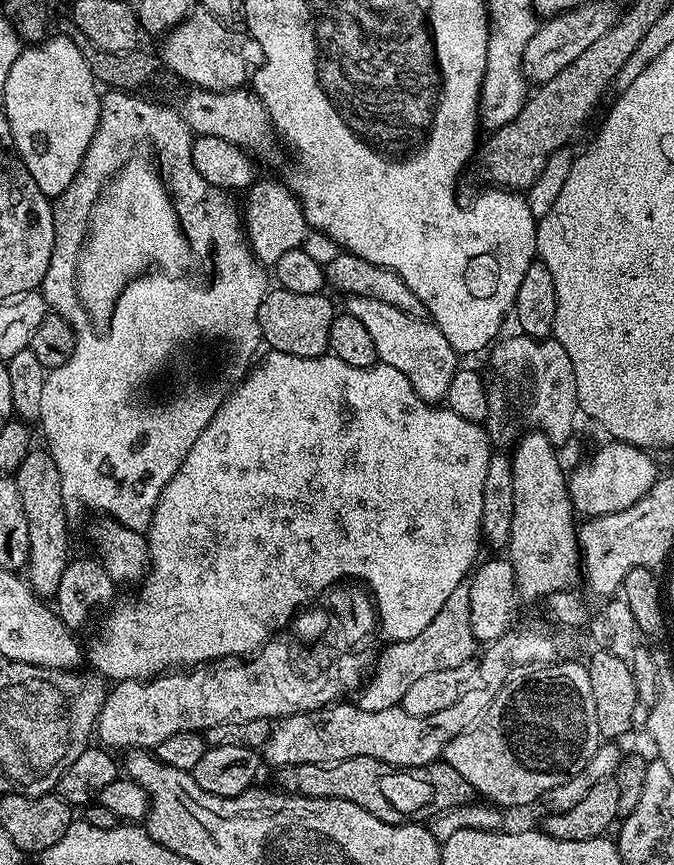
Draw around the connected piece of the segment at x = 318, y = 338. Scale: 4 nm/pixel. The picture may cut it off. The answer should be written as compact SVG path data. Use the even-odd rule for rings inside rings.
M279 286L264 293L258 310L258 322L263 343L271 351L294 354L298 358L323 356L329 351L330 328L338 308L332 305L328 294L294 294Z

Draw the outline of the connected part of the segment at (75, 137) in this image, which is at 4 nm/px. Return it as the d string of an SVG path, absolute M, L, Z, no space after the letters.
M49 35L39 44L21 47L18 58L14 58L10 75L6 78L6 90L2 93L2 110L10 122L10 134L14 138L16 152L22 158L26 170L30 170L30 178L38 182L38 190L42 190L42 194L58 198L72 184L96 133L101 99L102 92L96 76L90 70L86 58L82 58L82 50L74 46L69 36Z

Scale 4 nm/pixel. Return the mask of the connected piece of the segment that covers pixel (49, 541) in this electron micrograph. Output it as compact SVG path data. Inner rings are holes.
M33 450L26 454L26 458L22 458L22 466L16 468L14 475L18 491L22 494L22 510L26 510L26 526L30 526L30 554L26 569L26 583L37 596L52 598L55 597L58 590L62 572L70 561L70 555L68 555L68 512L64 509L66 497L62 486L62 474L58 470L51 452Z

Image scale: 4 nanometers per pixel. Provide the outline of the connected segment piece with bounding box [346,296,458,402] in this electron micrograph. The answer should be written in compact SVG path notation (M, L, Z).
M349 296L346 303L347 315L358 318L358 322L370 330L379 363L394 366L394 370L402 370L423 400L440 402L445 399L447 388L458 369L458 353L452 349L450 342L446 342L446 334L442 334L442 330L438 330L431 319L394 310L394 306L378 302L378 298Z

